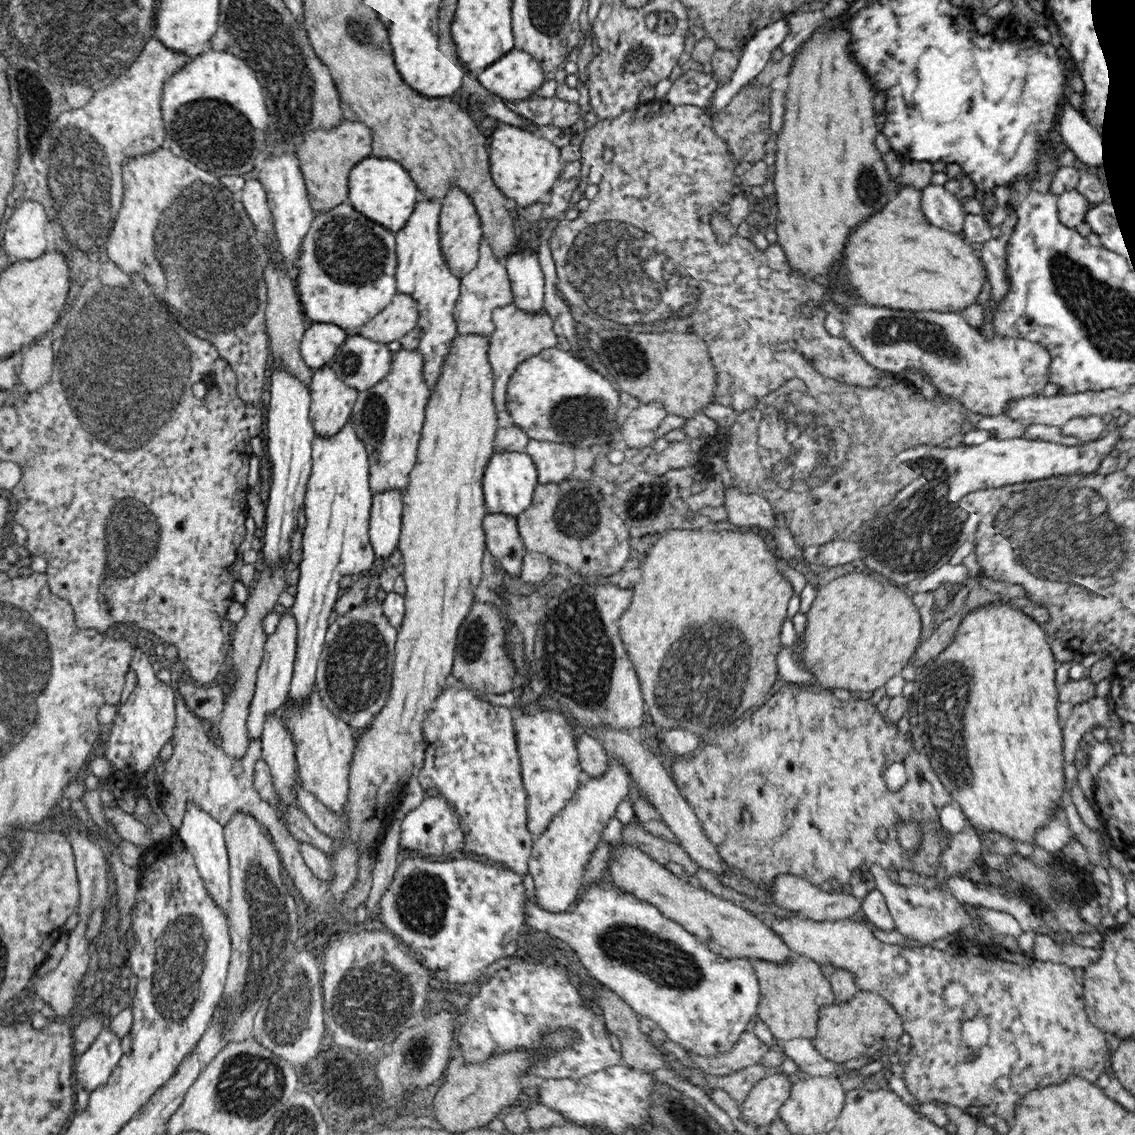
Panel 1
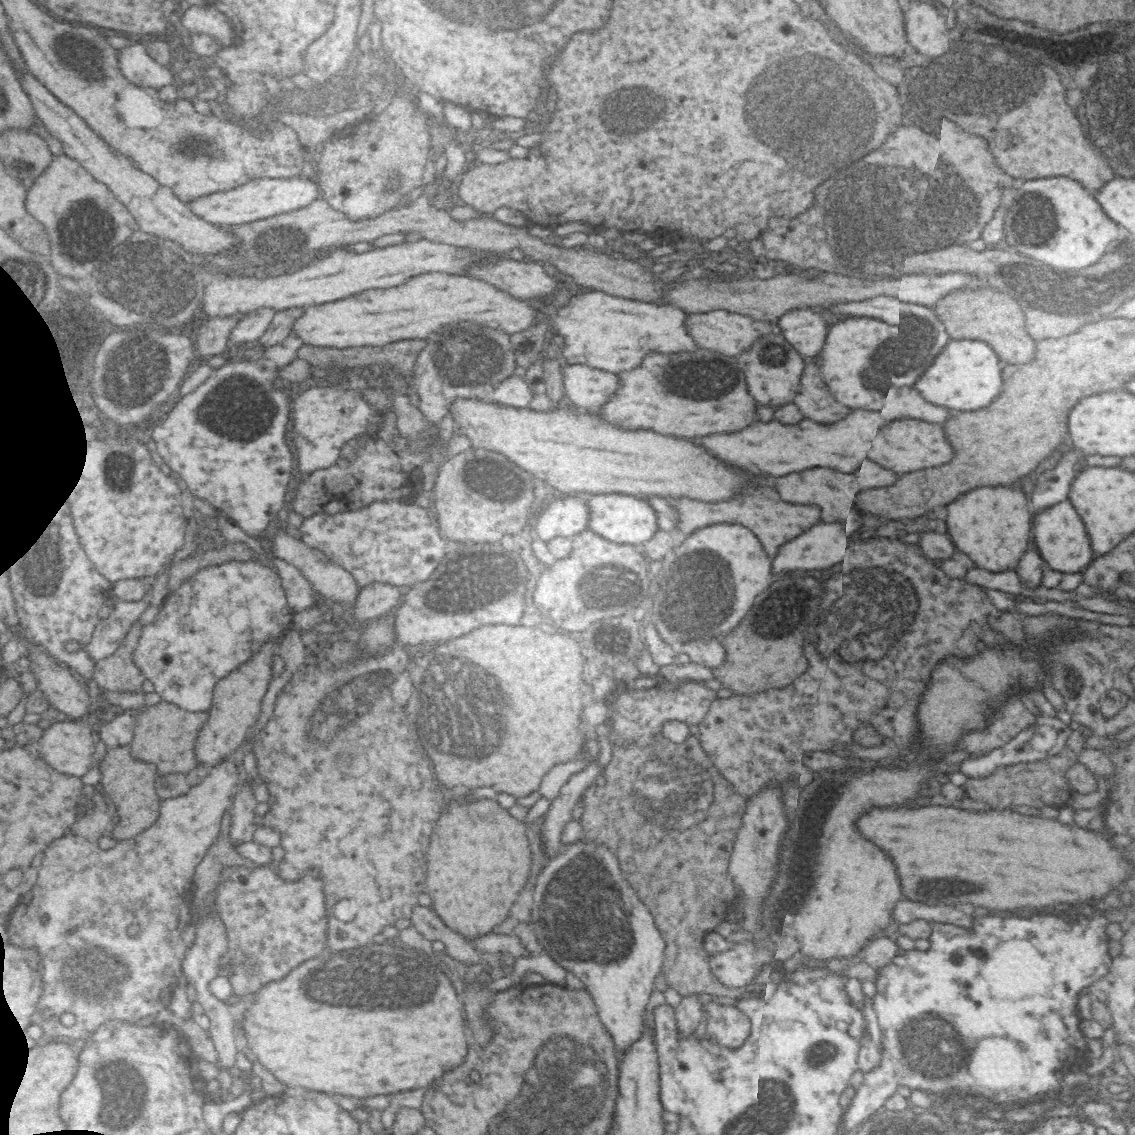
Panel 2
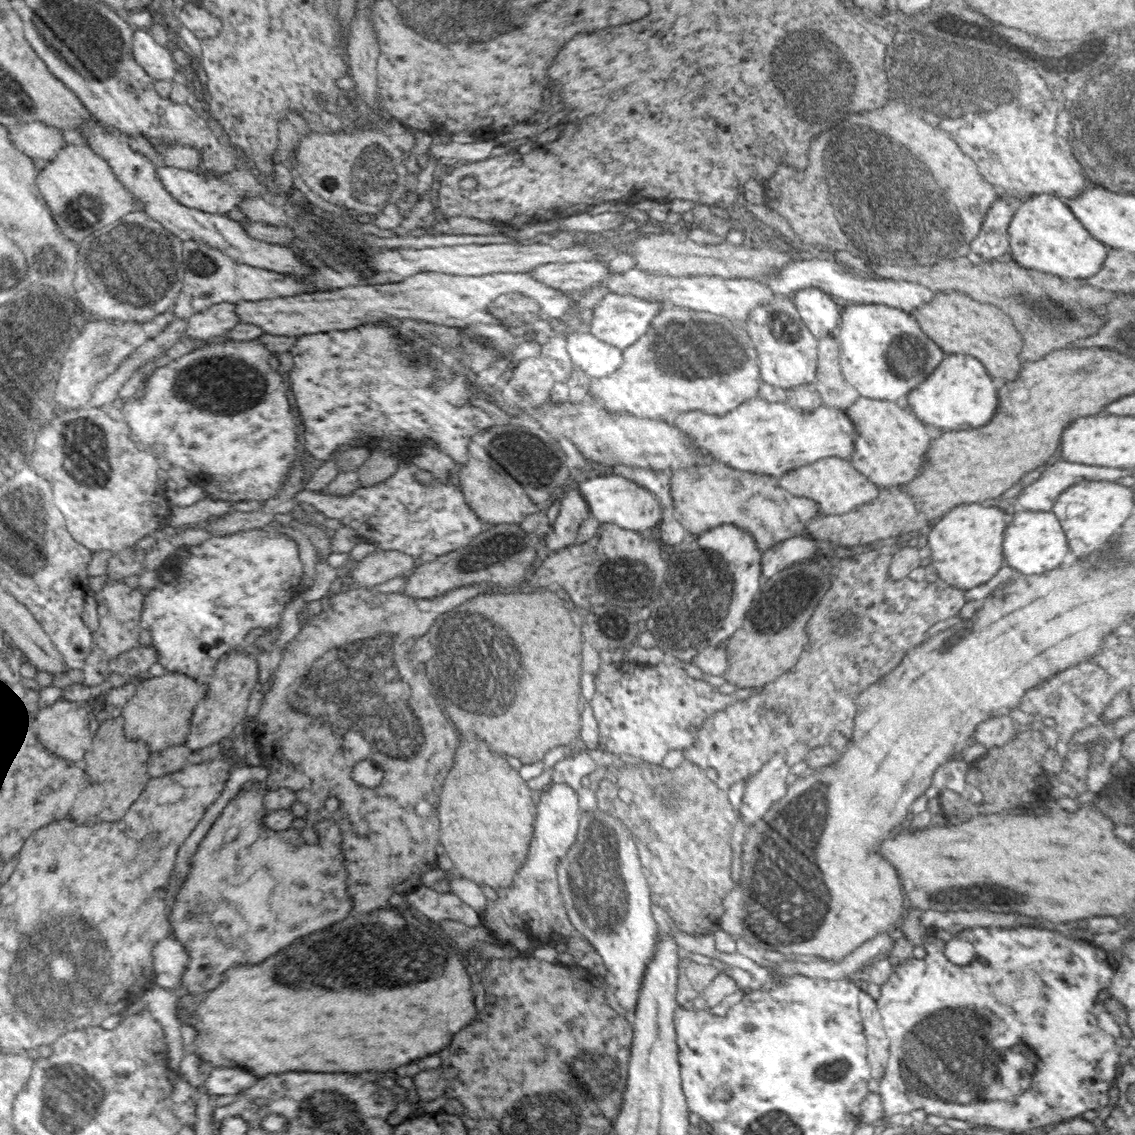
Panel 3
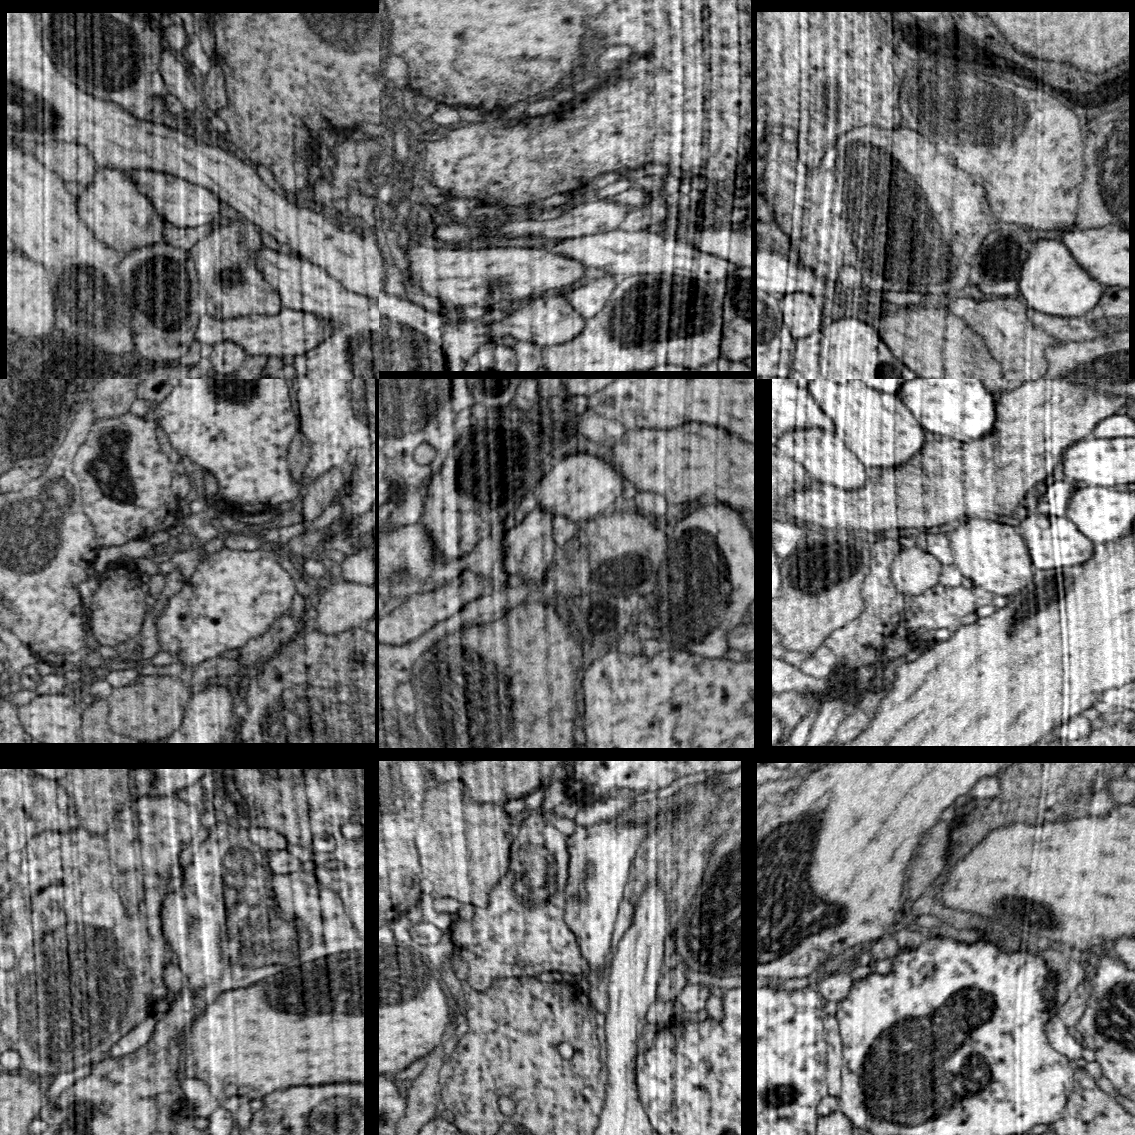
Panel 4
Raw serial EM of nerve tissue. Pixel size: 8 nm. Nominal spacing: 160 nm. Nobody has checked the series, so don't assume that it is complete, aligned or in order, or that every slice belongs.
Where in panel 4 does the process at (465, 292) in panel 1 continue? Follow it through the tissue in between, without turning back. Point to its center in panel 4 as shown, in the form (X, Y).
(825, 458)

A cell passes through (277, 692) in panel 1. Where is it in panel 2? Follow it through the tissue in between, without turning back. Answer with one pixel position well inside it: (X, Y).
(526, 279)

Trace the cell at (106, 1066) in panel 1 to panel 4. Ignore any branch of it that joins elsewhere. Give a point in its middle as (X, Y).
(178, 80)

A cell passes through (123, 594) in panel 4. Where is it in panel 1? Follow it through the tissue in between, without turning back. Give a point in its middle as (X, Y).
(748, 1050)

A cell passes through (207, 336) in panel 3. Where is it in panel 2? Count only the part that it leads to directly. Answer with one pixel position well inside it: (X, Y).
(252, 327)

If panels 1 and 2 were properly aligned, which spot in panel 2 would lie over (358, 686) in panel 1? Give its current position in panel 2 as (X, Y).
(448, 352)

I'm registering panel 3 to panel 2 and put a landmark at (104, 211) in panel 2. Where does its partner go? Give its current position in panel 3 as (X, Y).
(95, 189)

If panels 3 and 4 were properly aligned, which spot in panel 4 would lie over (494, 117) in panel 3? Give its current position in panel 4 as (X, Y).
(502, 79)

